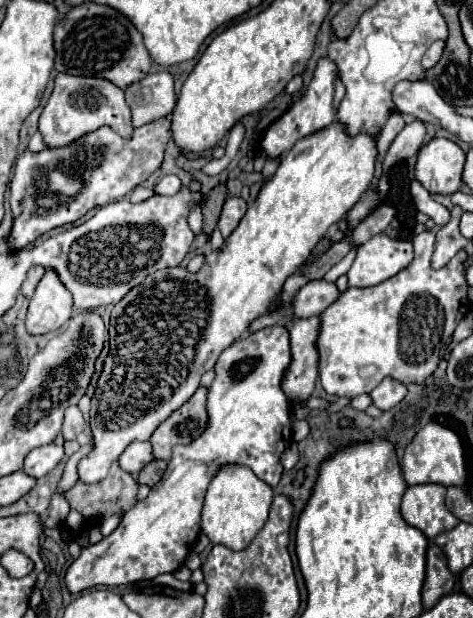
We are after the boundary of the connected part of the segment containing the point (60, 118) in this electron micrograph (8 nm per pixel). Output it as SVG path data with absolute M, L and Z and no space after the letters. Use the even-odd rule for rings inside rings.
M57 74L53 94L51 94L47 106L43 108L41 118L39 118L39 130L43 134L45 144L49 148L67 146L73 140L81 138L83 134L93 132L105 124L111 126L121 136L131 136L131 132L133 132L131 110L125 102L123 90L105 78Z

